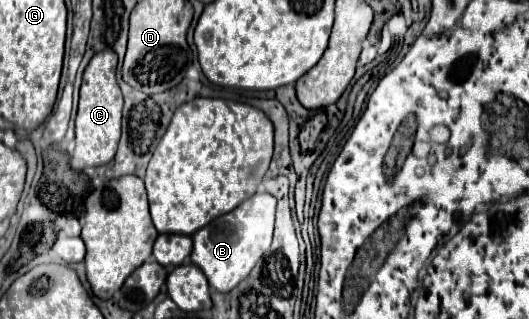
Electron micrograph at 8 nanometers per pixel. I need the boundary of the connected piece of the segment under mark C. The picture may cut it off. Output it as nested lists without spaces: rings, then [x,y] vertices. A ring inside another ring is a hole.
[[[106,49],[96,53],[84,71],[78,115],[76,115],[76,149],[70,159],[70,165],[76,171],[82,171],[86,167],[106,165],[116,155],[124,104],[120,87],[116,83],[116,63],[118,63],[116,53]]]

